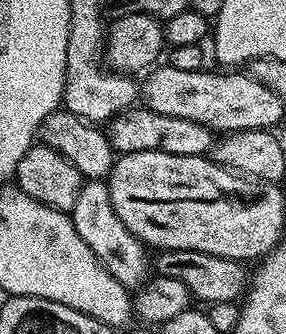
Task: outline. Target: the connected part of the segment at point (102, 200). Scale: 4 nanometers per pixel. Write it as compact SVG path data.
M83 181L80 196L76 196L76 204L68 213L80 240L84 240L88 248L92 248L103 268L116 280L120 280L120 284L127 288L138 288L147 281L146 273L152 270L152 258L146 255L148 247L128 230L124 220L120 220L120 216L116 214L116 208L112 208L110 187L105 181Z

